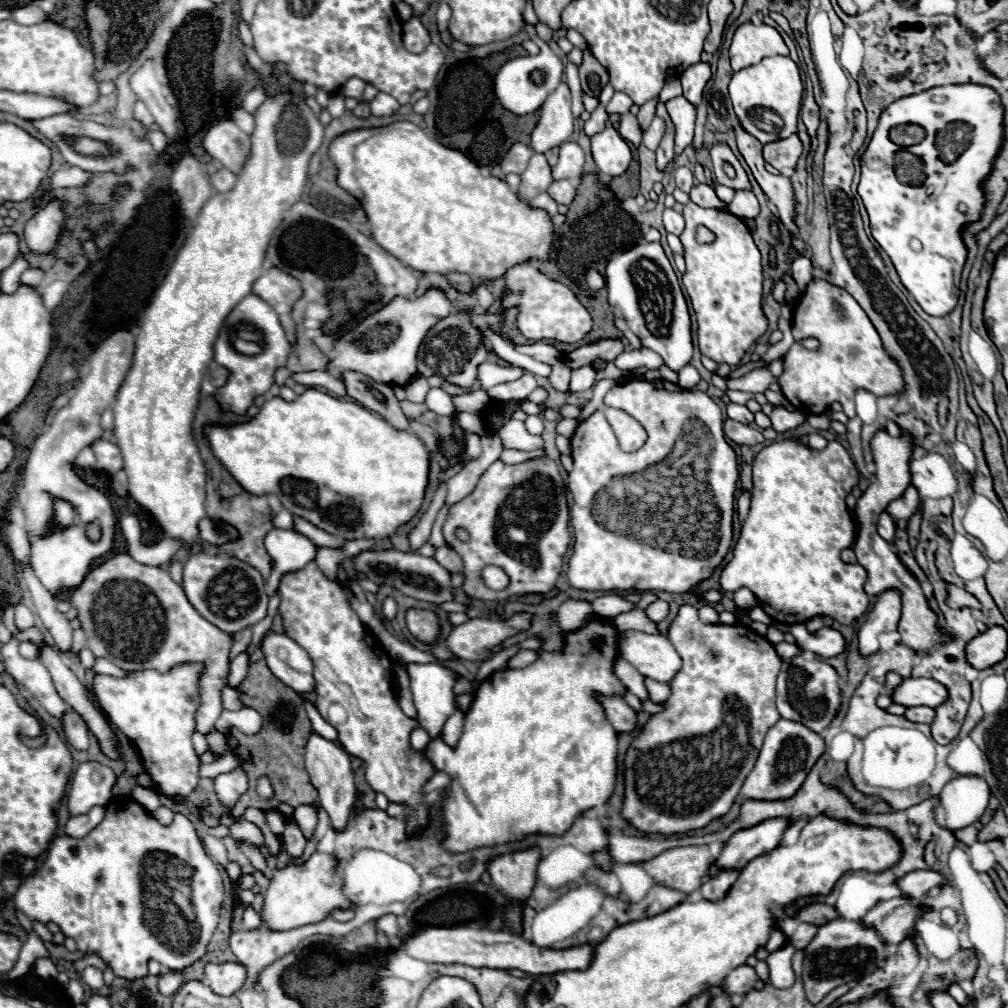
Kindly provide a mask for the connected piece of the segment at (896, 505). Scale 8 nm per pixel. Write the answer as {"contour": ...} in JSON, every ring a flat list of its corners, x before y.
{"contour":[[908,486,906,492,886,508,886,512,890,512,896,522,902,522,908,520,918,510,918,502,920,502,920,494,916,492,914,486]]}

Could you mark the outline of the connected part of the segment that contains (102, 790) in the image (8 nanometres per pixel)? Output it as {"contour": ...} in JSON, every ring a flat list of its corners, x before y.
{"contour":[[84,762,72,776,68,792,68,810,72,816,88,812,92,806,106,806,112,798,112,788,118,776,112,768,100,762]]}

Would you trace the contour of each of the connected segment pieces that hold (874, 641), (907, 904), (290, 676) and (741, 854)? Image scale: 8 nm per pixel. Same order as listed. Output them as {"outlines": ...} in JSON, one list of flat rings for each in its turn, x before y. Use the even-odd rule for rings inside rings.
{"outlines":[[[890,588,880,594,874,604,874,610,868,614,864,626,858,632,858,646,864,656,880,650,878,636,882,632,898,628,902,616,902,594,896,588]],[[896,896,892,900,878,902,862,918,862,922,876,928,876,932,880,932,880,938,886,944,898,944,908,936,910,930,914,930,920,916,928,910,928,906,916,904,908,896]],[[266,634,262,638,262,654,270,672,298,694,314,690,312,660,292,638,284,634]],[[784,816,766,818,756,826,742,828,726,842,724,852,716,858,716,864,710,868,710,874,716,874,720,868,734,868,740,870,744,864,754,860,756,856,770,852,780,844,790,820]]]}

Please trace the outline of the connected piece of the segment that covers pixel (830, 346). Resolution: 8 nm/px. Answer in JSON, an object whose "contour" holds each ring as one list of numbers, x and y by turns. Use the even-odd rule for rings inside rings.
{"contour":[[812,280,800,304,796,306,792,336,796,342,782,358,784,372,780,378,774,378,770,370,752,370,740,378,728,378,728,386,732,390,744,390,756,394,756,392,766,392,772,382,780,382,784,396,806,416,822,414,830,408,832,402,840,402,848,418,856,416,854,394,858,388,870,390,876,396,902,394,906,390,902,366,896,362,894,356,890,356,886,348,882,348,880,334,876,332,868,314,842,288,825,280],[849,305,852,305,852,310,848,310,851,309],[806,336,816,336,822,342,822,348,806,350,804,346,800,346,800,340],[876,364,880,364,880,368,886,368,886,378,868,378,876,376,878,372]]}

